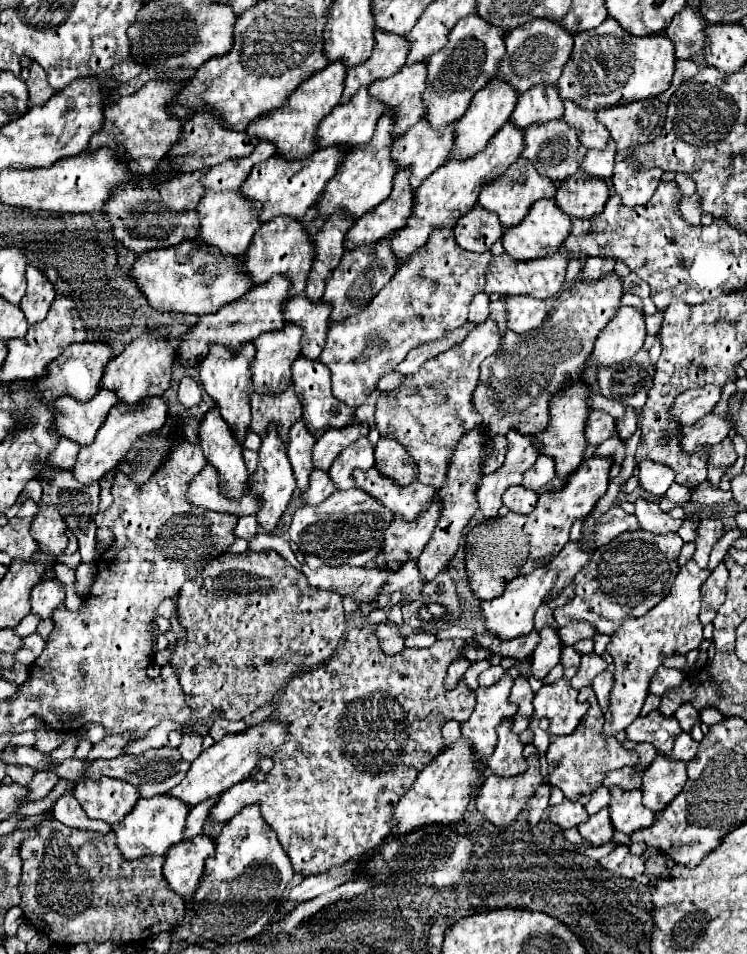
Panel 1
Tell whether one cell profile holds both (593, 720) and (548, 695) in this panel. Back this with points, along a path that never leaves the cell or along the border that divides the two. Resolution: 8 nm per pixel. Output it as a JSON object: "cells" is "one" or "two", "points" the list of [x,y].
{"cells":"two","points":[[546,754],[550,744],[550,733],[560,737],[571,734],[587,713],[589,709],[588,703],[580,703],[578,701],[579,690]]}

